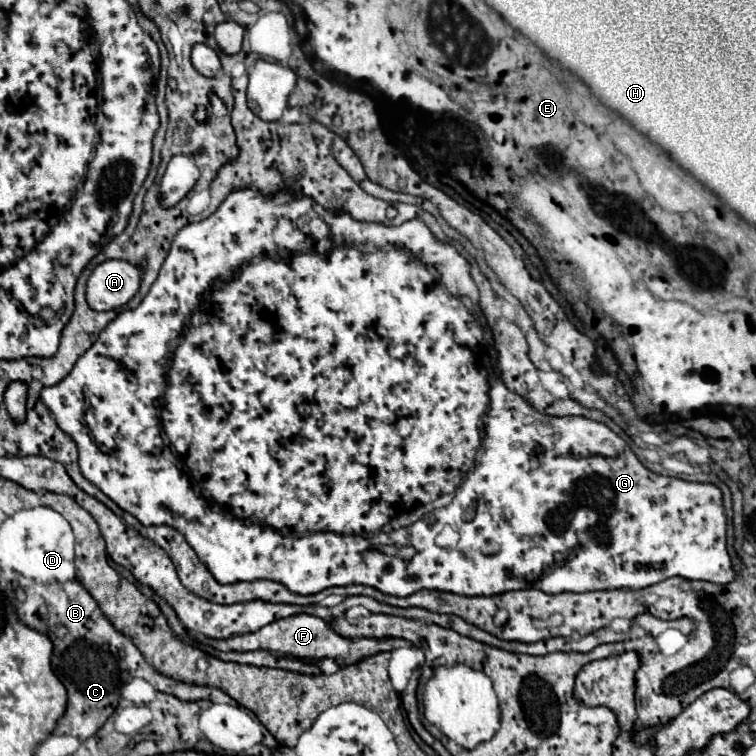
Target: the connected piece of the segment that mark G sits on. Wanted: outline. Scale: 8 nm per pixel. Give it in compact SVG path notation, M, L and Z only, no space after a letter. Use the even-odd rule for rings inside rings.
M244 187L244 189L232 191L210 217L202 219L200 223L186 225L176 235L164 259L164 265L158 273L158 279L154 281L144 301L132 311L118 313L118 317L110 321L106 329L100 333L98 341L76 361L72 373L60 383L52 387L44 387L40 397L46 403L46 407L52 411L58 427L76 441L82 475L94 485L98 485L102 493L106 493L120 509L134 515L142 525L166 523L178 531L186 529L184 533L186 541L194 547L198 557L206 561L206 567L210 569L210 573L214 573L218 583L270 579L286 585L292 593L298 593L298 595L314 595L334 585L358 583L358 585L370 585L386 595L396 595L396 597L408 597L420 589L450 591L456 595L472 597L498 595L504 591L526 589L526 587L540 589L550 595L564 593L564 591L582 593L582 591L598 591L598 589L644 589L646 585L660 583L674 575L690 581L700 579L700 581L710 581L720 585L734 581L738 573L732 567L732 561L726 549L726 515L722 505L722 491L714 483L692 483L678 477L664 477L664 475L652 473L638 461L638 457L630 451L628 443L604 423L598 423L588 417L544 415L536 411L524 397L510 391L498 375L498 369L496 369L498 351L494 347L494 335L486 325L484 313L478 309L478 299L480 299L480 293L474 279L470 277L470 263L450 243L438 241L420 219L410 219L398 227L388 227L382 223L362 223L352 219L348 213L330 213L314 199L306 195L298 195L288 187L278 189L272 195L264 195L254 187ZM314 213L318 213L318 217L322 217L330 225L332 241L338 241L338 245L334 245L324 255L312 249L294 251L294 249L302 249L304 237L306 237L302 233L302 225L306 223L308 215L314 215ZM354 241L374 243L376 251L372 253L360 251L358 245L352 245ZM278 249L290 249L288 253L292 255L278 257ZM180 335L184 339L174 349L174 357L172 357L172 345L178 341ZM162 393L164 393L164 409L162 409L162 427L160 427ZM162 429L168 435L170 443L174 445L180 461L176 461L176 457L172 455L170 445L164 443ZM478 449L482 449L482 455L476 461ZM182 461L190 469L192 477L200 487L200 493L208 501L192 487L190 477L184 473ZM446 493L452 493L458 497L454 503L450 503L450 507L446 507L446 513L442 511L440 515L438 511L438 519L446 521L446 525L452 525L452 529L460 533L460 543L456 545L456 549L448 551L434 543L434 537L440 533L440 527L444 523L422 523L422 521L416 523L416 529L410 531L410 545L416 549L412 557L390 557L362 537L366 533L380 531L390 519L398 517L400 513L414 511L416 507L432 503ZM212 503L220 507L226 515L220 509L214 511Z

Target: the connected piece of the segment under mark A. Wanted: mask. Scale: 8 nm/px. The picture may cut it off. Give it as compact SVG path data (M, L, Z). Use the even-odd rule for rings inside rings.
M122 259L104 261L92 271L88 279L88 305L94 311L118 309L136 295L140 281L142 273L136 265Z

